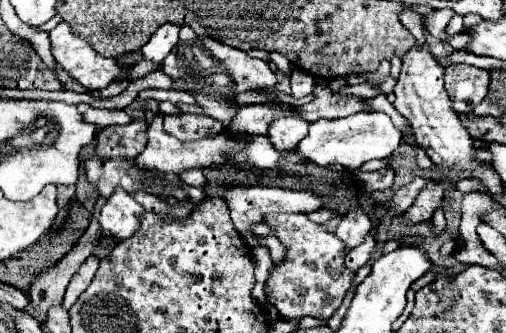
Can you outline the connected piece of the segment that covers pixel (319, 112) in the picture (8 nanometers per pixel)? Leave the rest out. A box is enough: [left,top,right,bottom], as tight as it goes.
[297,88,363,122]

